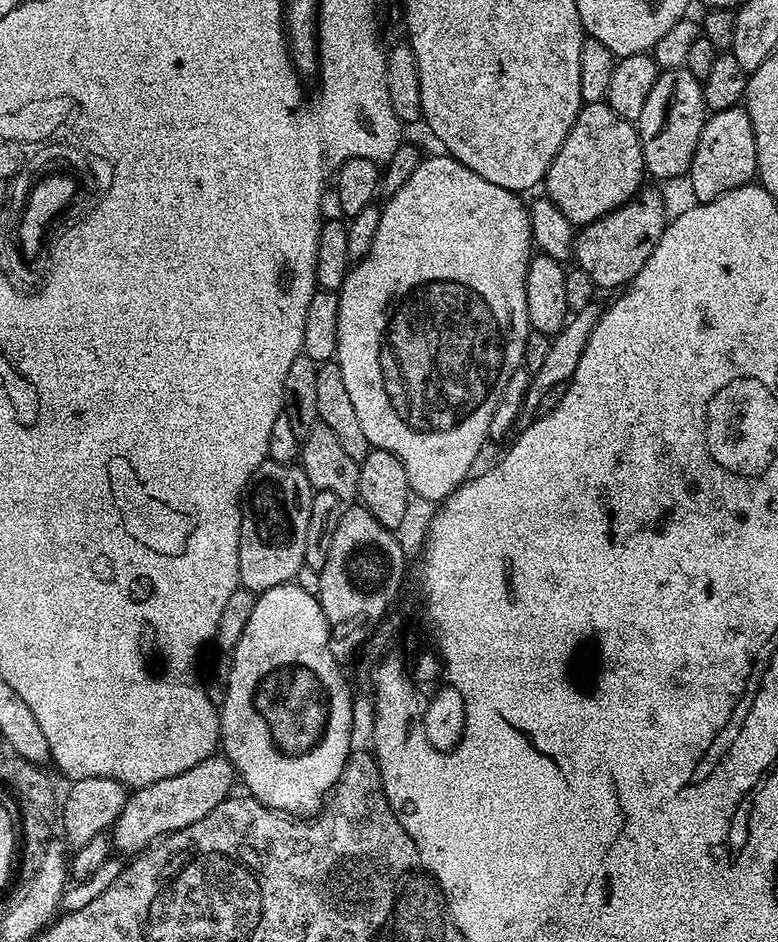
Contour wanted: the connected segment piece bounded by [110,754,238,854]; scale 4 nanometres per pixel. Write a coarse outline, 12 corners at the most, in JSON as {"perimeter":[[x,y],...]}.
{"perimeter":[[227,756],[135,789],[110,829],[139,854],[206,818],[237,780]]}

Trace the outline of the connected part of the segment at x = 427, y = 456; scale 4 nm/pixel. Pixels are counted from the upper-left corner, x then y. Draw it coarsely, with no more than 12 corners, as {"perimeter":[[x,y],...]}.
{"perimeter":[[421,159],[338,293],[368,445],[469,479],[524,363],[532,223]]}

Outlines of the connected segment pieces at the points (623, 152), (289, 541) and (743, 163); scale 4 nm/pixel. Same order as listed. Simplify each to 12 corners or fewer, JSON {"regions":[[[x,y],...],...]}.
{"regions":[[[581,107],[542,188],[573,226],[646,172],[637,125]],[[266,459],[240,514],[240,587],[295,581],[314,490]],[[743,107],[711,113],[686,177],[713,200],[756,171]]]}

